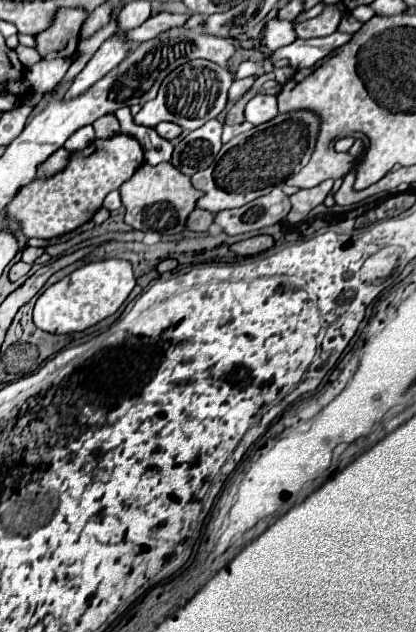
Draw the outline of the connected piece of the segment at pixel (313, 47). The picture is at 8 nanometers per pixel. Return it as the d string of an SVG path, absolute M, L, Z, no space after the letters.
M341 32L323 36L323 38L309 38L309 40L297 38L293 44L283 46L283 48L271 52L267 58L273 64L279 62L279 60L283 60L283 58L287 58L287 60L291 60L291 66L295 70L299 70L299 68L311 68L317 60L325 58L335 48L343 46L345 42L349 42L349 38L351 38L349 34L341 34Z

